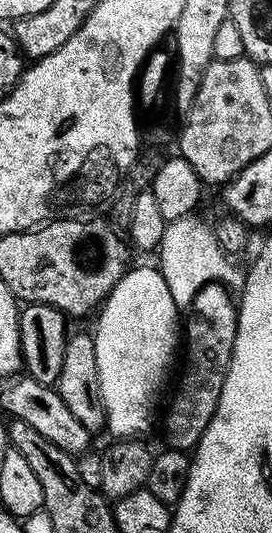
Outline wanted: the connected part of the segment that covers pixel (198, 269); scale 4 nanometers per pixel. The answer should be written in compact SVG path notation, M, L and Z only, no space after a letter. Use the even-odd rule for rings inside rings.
M193 215L167 222L158 250L160 274L166 279L166 287L170 287L170 295L174 295L174 303L180 311L191 306L194 295L198 295L202 287L213 283L228 283L236 273L235 267L228 262L231 261L229 254L218 243L215 232L209 226L207 229L198 218Z

